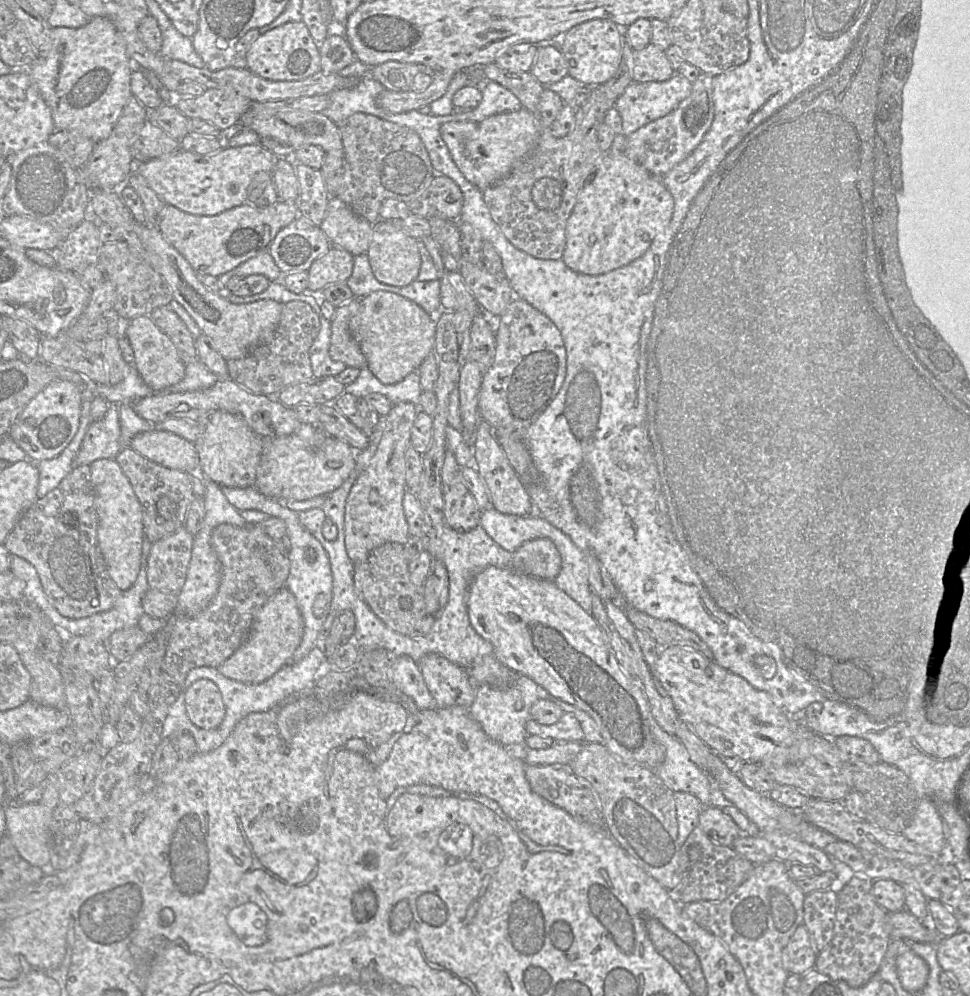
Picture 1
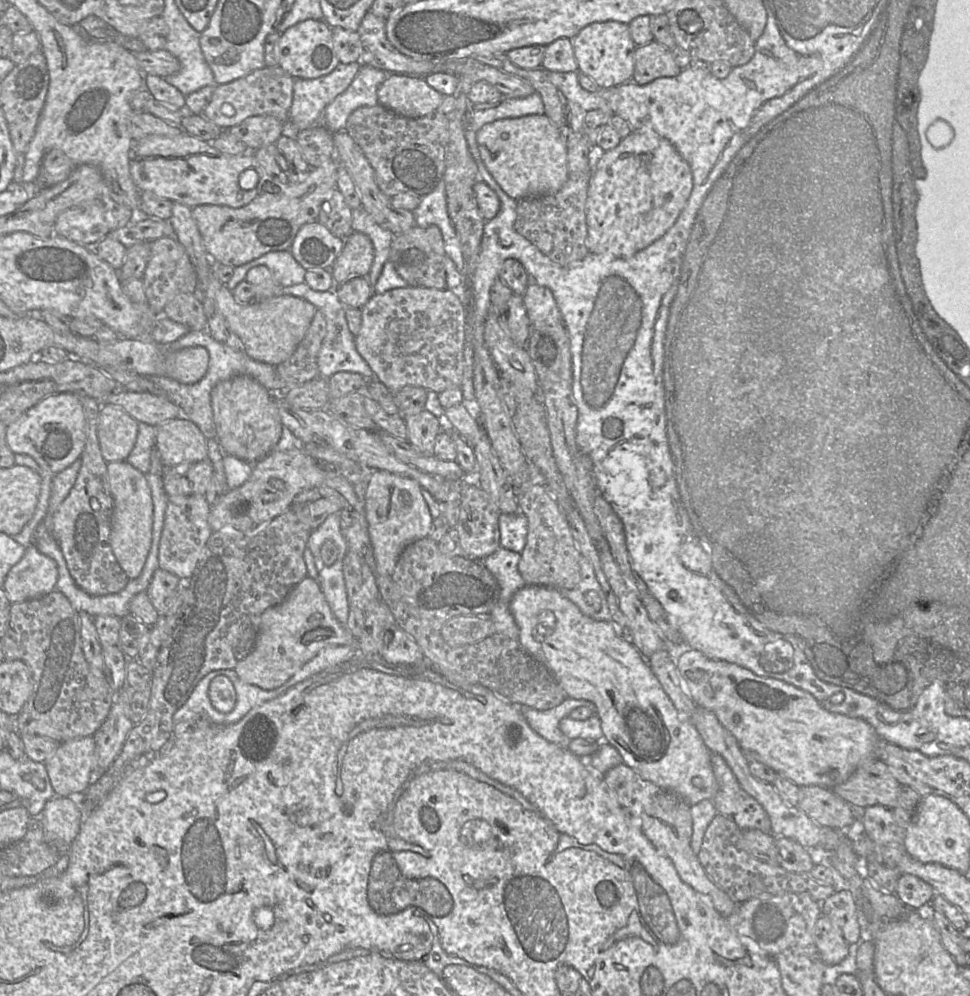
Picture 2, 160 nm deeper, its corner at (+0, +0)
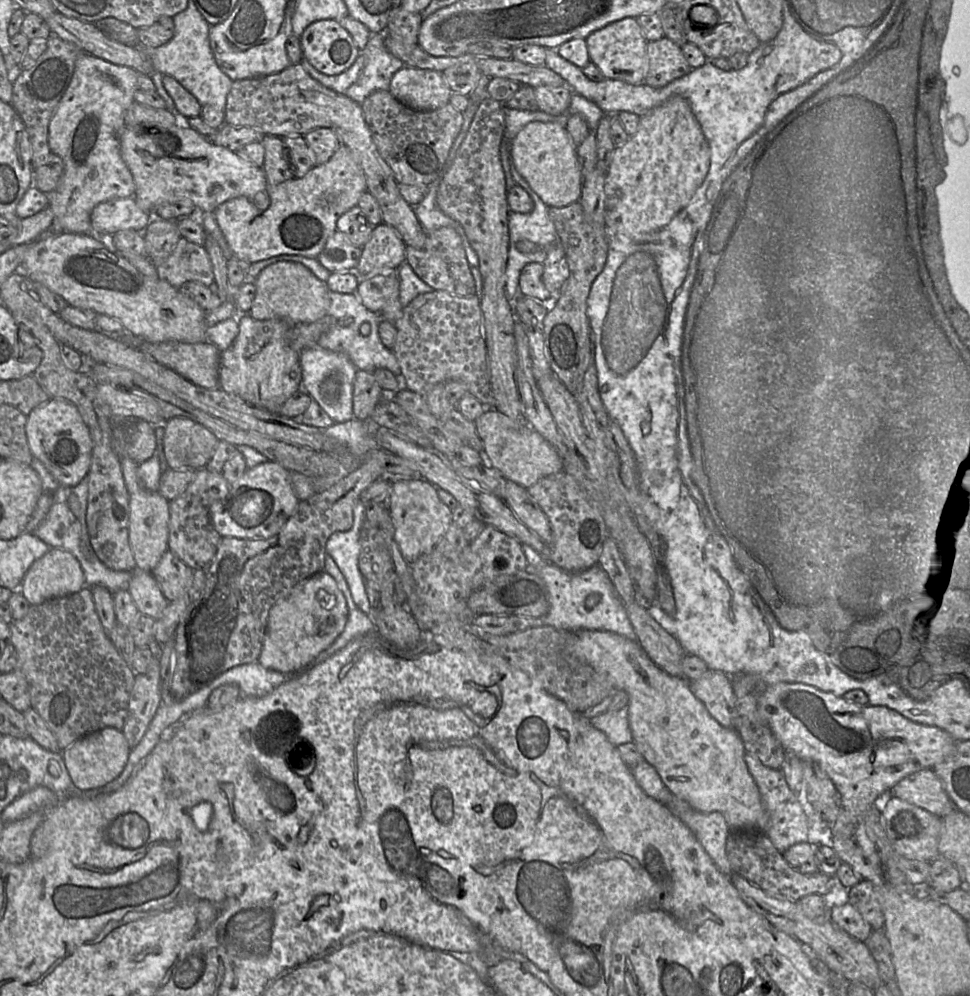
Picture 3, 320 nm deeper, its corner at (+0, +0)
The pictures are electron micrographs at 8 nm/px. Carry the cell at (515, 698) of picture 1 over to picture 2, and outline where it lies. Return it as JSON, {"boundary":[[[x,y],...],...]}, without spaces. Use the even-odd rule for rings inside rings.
{"boundary":[[[567,698],[552,709],[537,710],[522,707],[522,711],[527,723],[538,735],[550,743],[566,747],[570,739],[561,732],[559,723],[562,719],[569,717],[572,710],[581,706],[593,705],[583,699]]]}

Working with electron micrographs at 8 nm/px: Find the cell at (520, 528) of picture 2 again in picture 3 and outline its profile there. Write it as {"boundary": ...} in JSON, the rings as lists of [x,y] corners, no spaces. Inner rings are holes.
{"boundary":[[[522,544],[522,549],[528,563],[542,569],[542,574],[546,577],[543,580],[547,582],[547,589],[551,594],[550,610],[547,617],[536,617],[541,619],[541,626],[548,624],[560,630],[612,631],[637,641],[637,636],[627,615],[625,605],[616,594],[607,574],[598,564],[580,572],[571,573],[546,562],[545,558],[528,544]],[[591,594],[600,595],[600,601],[592,609],[587,609],[586,599]]]}

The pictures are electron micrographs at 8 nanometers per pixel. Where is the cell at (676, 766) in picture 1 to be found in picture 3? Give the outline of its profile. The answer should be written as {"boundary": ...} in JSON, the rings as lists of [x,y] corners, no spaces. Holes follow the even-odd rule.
{"boundary":[[[750,753],[745,754],[745,762],[759,788],[766,813],[766,825],[762,832],[778,851],[783,854],[788,848],[800,842],[831,847],[831,825],[823,820],[802,793],[797,794],[790,789],[781,769],[771,769],[763,765]]]}

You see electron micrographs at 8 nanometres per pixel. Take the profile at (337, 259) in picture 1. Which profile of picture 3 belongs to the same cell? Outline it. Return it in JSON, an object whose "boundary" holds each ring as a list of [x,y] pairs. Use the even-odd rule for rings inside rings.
{"boundary":[[[385,223],[374,227],[354,271],[365,276],[373,270],[397,268],[405,262],[406,244],[398,231]]]}

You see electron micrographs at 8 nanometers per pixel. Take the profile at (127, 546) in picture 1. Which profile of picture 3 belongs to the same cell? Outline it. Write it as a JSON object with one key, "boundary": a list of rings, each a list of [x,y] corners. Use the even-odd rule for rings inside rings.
{"boundary":[[[128,457],[120,458],[120,463],[129,493],[129,545],[133,552],[136,567],[145,571],[152,571],[168,550],[170,501],[157,491],[149,491],[142,485],[137,474],[137,463]]]}

